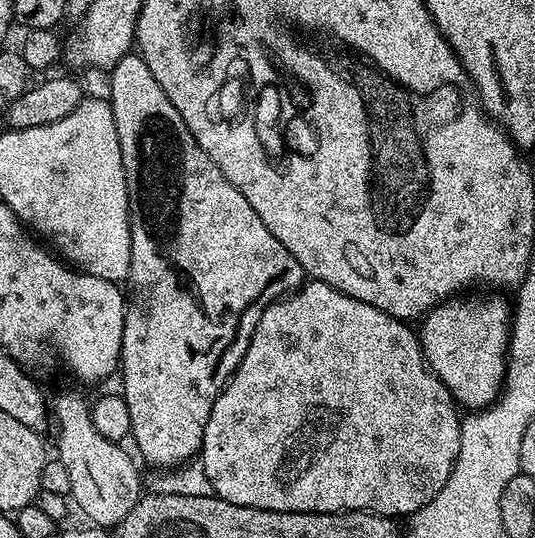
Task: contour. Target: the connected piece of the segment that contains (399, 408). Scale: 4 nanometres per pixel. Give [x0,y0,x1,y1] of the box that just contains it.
[199,280,461,519]

